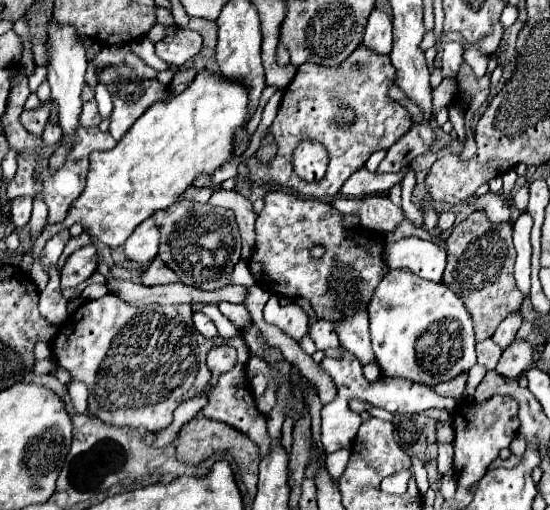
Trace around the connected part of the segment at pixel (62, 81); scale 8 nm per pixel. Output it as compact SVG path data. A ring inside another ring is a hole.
M49 20L47 26L47 50L49 50L49 60L47 60L47 80L51 84L51 98L57 106L57 114L59 114L59 126L63 128L63 138L69 142L67 146L59 148L59 152L55 152L55 156L51 156L49 166L51 170L59 168L59 164L63 164L65 156L67 156L67 148L71 146L71 140L75 136L75 130L79 126L79 114L81 114L81 90L85 86L85 72L87 72L87 56L85 56L85 48L81 44L81 36L79 32L71 26L59 26L55 20Z

